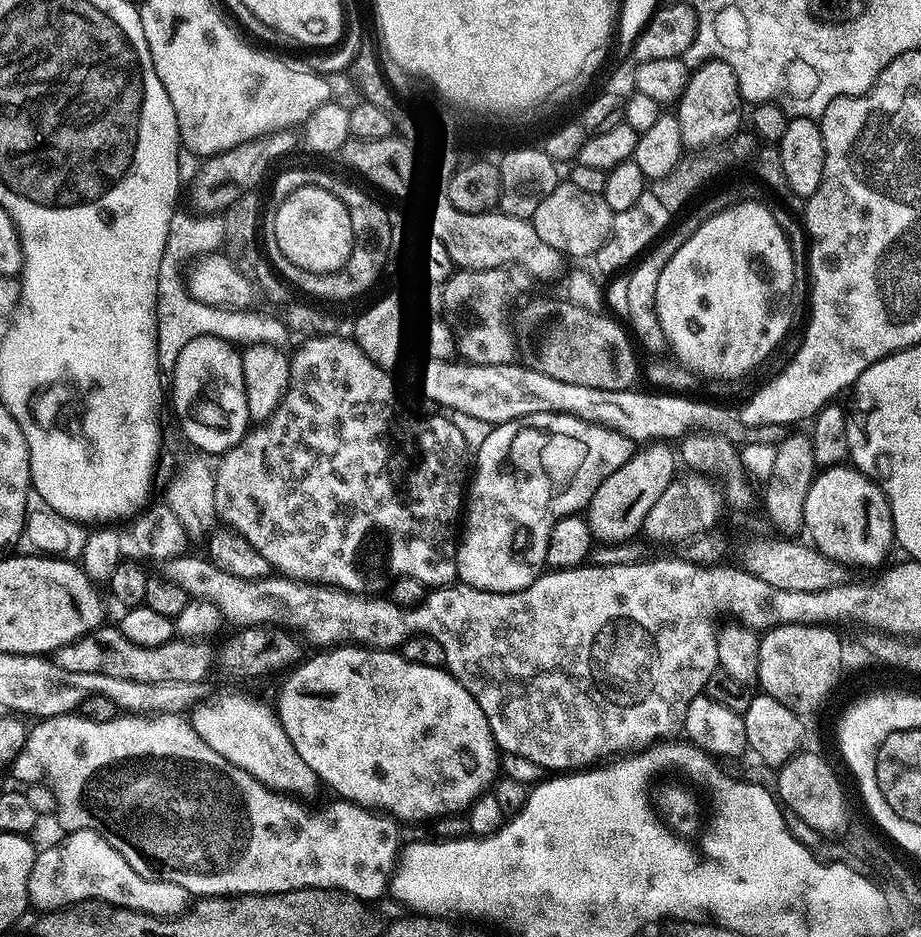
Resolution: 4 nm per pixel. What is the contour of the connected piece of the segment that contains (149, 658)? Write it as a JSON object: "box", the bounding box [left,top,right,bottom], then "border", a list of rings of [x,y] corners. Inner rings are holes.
{"box":[54,626,218,684],"border":[[[101,626],[87,636],[76,640],[59,648],[54,653],[54,659],[62,670],[74,670],[78,674],[110,674],[110,678],[130,678],[134,682],[194,682],[204,684],[207,676],[212,672],[212,663],[215,665],[218,660],[217,653],[204,640],[186,640],[183,638],[173,638],[160,646],[138,646],[135,642],[130,642],[129,638],[120,632],[119,627]]]}

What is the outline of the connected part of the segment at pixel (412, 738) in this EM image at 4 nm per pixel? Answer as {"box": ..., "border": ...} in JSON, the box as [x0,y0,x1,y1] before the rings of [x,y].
{"box":[274,643,500,822],"border":[[[350,643],[316,650],[313,653],[309,660],[301,659],[283,677],[285,680],[280,684],[280,693],[276,696],[274,711],[276,717],[280,719],[282,730],[286,730],[286,738],[290,738],[298,758],[302,758],[302,762],[306,762],[306,766],[310,766],[310,770],[314,770],[317,781],[321,785],[329,784],[336,791],[335,795],[339,799],[349,800],[352,804],[360,804],[369,810],[379,810],[400,822],[424,819],[427,821],[429,818],[463,813],[471,808],[473,801],[491,789],[500,772],[500,756],[496,739],[492,737],[486,714],[482,714],[482,706],[478,706],[478,702],[474,702],[470,690],[466,690],[466,686],[458,683],[451,672],[444,668],[411,664],[396,650],[366,648]]]}

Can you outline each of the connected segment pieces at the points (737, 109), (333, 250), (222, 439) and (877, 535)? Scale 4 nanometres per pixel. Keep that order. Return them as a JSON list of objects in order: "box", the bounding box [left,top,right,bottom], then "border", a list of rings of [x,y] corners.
[{"box":[675,60,746,149],"border":[[[707,60],[689,75],[688,85],[678,101],[675,111],[682,126],[682,138],[689,149],[707,148],[710,144],[721,144],[726,138],[741,131],[740,119],[745,119],[746,101],[740,94],[738,78],[734,70],[721,60]]]},{"box":[270,184,354,272],"border":[[[313,184],[302,185],[281,204],[275,205],[274,211],[276,217],[270,224],[270,230],[279,249],[295,266],[316,272],[337,272],[343,268],[351,255],[354,237],[348,207],[330,194],[330,190],[322,190]]]},{"box":[172,336,249,455],"border":[[[203,336],[183,347],[172,369],[172,402],[180,426],[185,436],[205,455],[224,455],[249,431],[241,358],[242,354],[228,341]]]},{"box":[804,466,894,569],"border":[[[837,466],[817,471],[812,479],[810,494],[806,494],[806,510],[804,511],[804,528],[808,532],[807,539],[817,548],[822,555],[839,564],[847,564],[853,569],[872,568],[875,564],[883,565],[888,551],[894,548],[892,535],[892,511],[888,499],[884,496],[879,484],[859,472],[854,466]]]}]

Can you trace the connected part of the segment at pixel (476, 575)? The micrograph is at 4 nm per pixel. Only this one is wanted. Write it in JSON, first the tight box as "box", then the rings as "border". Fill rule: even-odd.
{"box":[456,412,634,592],"border":[[[561,412],[534,414],[527,417],[526,423],[520,427],[518,427],[515,420],[495,425],[489,431],[492,433],[481,442],[480,453],[477,456],[475,453],[474,456],[474,475],[471,477],[470,487],[466,493],[466,519],[462,524],[462,539],[456,546],[456,574],[459,583],[468,584],[471,588],[477,588],[478,590],[517,592],[518,590],[526,590],[526,586],[533,584],[545,567],[545,565],[543,566],[544,559],[548,556],[548,543],[553,543],[554,540],[552,531],[556,521],[561,520],[564,516],[583,513],[588,507],[588,501],[592,499],[592,495],[598,490],[598,486],[602,486],[602,482],[606,482],[606,478],[610,478],[610,474],[614,474],[614,470],[618,470],[618,466],[625,464],[632,457],[634,451],[633,440],[629,436],[622,435],[618,430],[607,428],[602,424],[592,424],[589,420],[583,420],[578,416],[562,414]]]}

